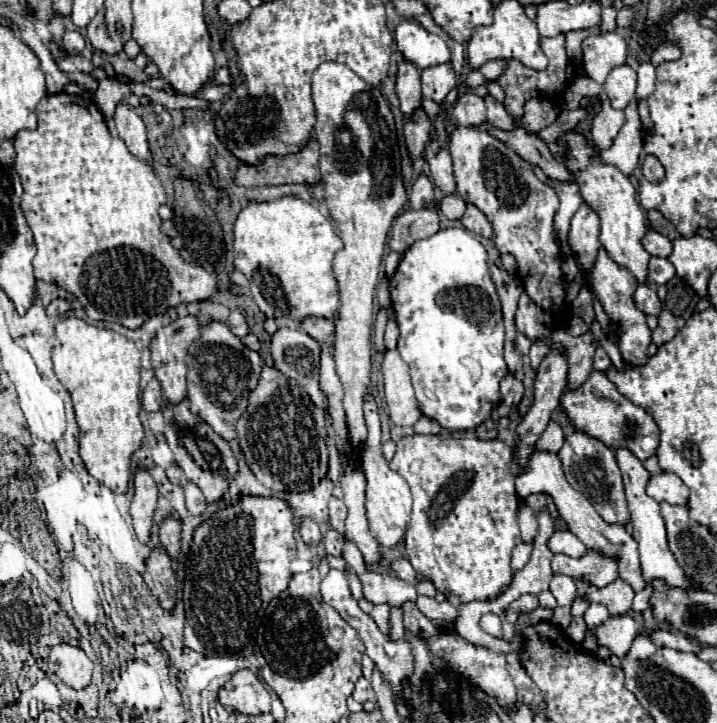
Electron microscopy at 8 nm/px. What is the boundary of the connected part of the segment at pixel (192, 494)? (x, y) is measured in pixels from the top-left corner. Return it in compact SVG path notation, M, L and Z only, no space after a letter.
M186 482L182 484L184 488L184 496L186 496L186 508L194 514L194 516L200 516L206 508L206 500L204 500L204 494L198 490L196 484L192 482Z

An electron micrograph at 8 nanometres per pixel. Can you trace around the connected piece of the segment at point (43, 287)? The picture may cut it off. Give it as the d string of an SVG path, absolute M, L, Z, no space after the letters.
M38 280L38 282L36 282L36 294L40 296L42 304L48 306L54 298L58 298L58 286L56 286L56 284L50 284L50 282Z

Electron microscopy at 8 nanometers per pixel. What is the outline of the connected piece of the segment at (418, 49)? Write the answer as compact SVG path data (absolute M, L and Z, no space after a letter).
M404 20L398 24L394 32L398 50L404 54L408 62L414 62L414 66L428 68L428 66L438 66L444 64L452 58L452 52L446 44L444 38L438 34L432 34L424 30L418 22L414 20Z

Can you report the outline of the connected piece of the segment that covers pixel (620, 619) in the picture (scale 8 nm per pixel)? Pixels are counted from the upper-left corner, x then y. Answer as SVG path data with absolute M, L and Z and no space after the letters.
M610 616L602 626L598 626L596 642L600 646L606 646L618 658L622 658L628 652L640 628L642 624L638 624L630 616Z

